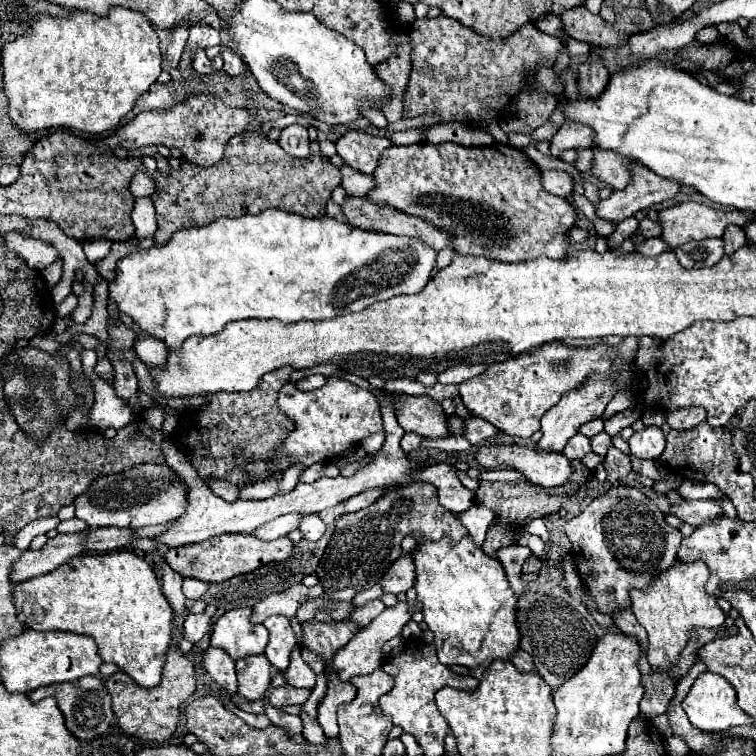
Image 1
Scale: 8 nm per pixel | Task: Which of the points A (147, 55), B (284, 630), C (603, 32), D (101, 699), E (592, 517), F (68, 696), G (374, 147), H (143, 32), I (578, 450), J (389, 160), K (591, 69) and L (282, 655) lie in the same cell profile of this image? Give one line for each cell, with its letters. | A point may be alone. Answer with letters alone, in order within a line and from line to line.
A H
B L
C
D F
E
G
I
J
K

